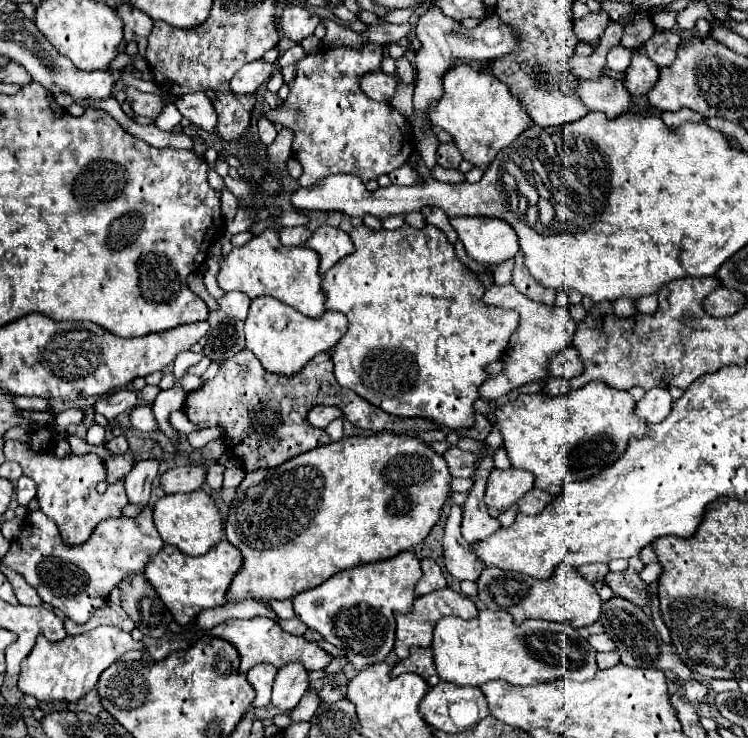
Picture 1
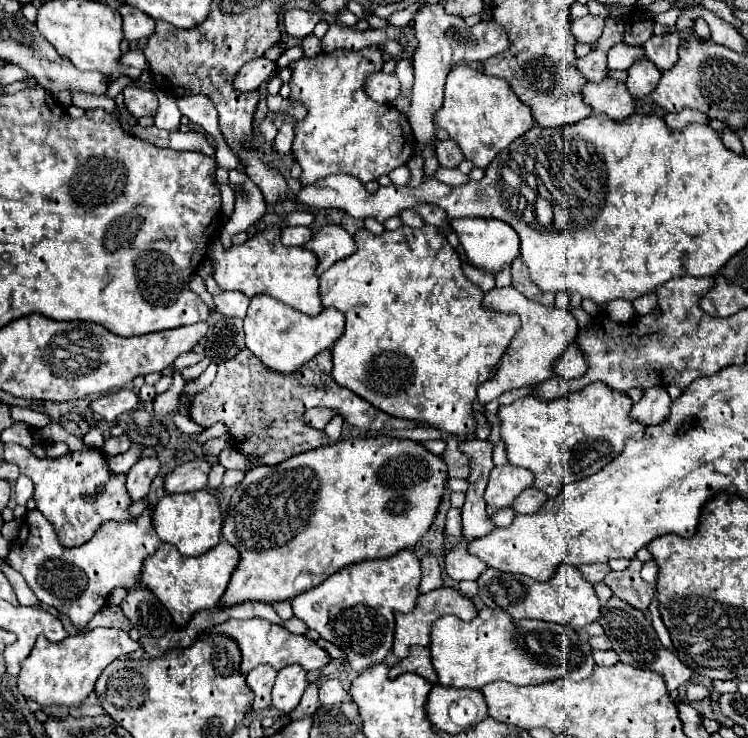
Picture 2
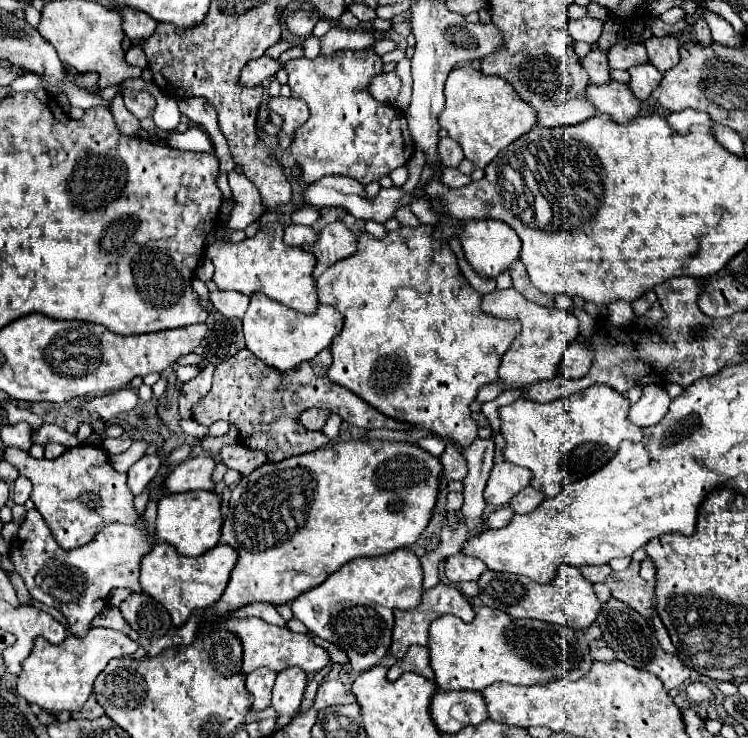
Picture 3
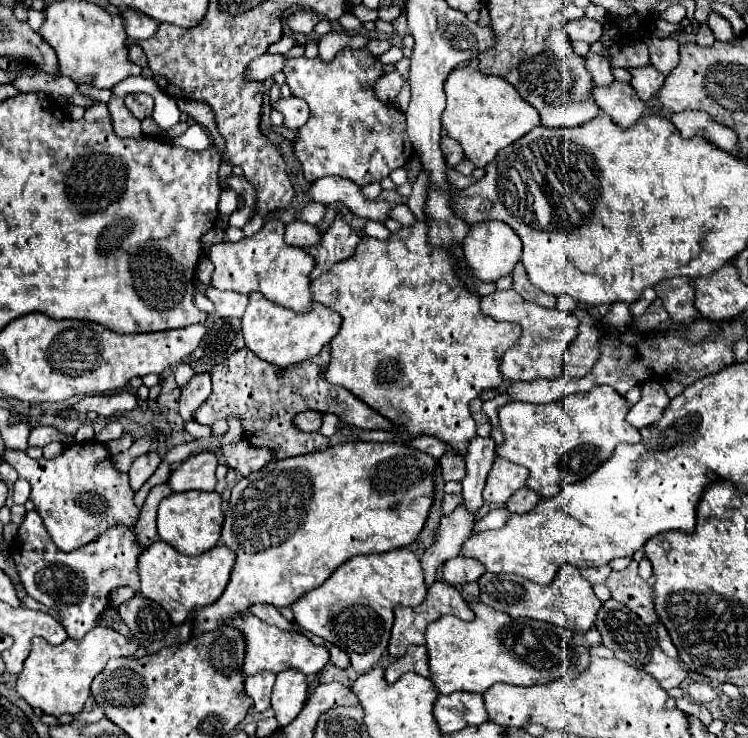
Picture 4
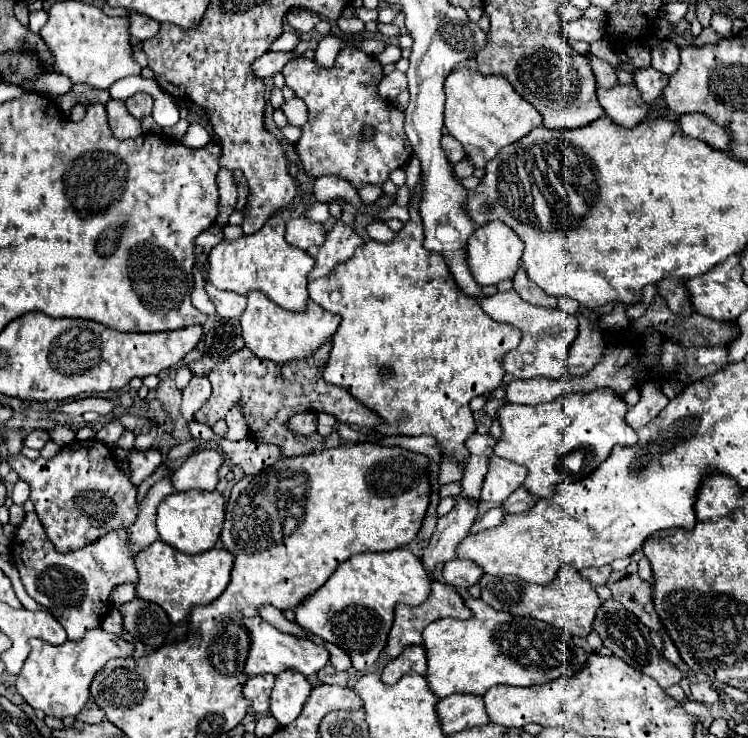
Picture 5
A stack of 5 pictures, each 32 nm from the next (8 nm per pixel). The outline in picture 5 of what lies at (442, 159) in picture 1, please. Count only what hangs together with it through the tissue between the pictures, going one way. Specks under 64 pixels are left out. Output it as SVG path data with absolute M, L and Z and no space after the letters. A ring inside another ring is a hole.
M442 136L442 148L446 150L446 156L448 156L448 160L450 160L452 164L460 162L460 160L466 156L462 144L460 144L454 136Z

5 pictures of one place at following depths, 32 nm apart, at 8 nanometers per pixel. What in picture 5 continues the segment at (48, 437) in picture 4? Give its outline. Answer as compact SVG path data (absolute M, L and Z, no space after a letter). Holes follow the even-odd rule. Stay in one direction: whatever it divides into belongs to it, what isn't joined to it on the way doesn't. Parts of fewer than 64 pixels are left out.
M34 430L34 432L30 432L30 434L24 438L24 446L26 446L26 448L36 448L36 450L40 450L46 442L48 442L46 430Z

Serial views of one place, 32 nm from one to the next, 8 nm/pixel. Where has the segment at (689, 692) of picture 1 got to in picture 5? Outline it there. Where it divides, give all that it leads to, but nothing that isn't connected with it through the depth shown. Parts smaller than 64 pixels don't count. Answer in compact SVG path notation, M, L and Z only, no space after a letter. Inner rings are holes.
M698 682L698 684L692 684L690 694L692 694L692 700L702 702L702 704L708 704L708 706L710 706L710 704L716 704L716 702L720 700L718 690L716 690L712 684L708 684L708 682Z

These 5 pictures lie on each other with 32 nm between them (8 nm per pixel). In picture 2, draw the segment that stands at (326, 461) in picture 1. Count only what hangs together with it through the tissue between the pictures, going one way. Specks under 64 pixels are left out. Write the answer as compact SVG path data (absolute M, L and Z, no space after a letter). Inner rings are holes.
M350 438L350 440L340 440L336 444L326 444L322 448L292 456L276 466L256 466L252 468L244 480L238 484L236 492L232 494L226 518L224 518L224 528L222 528L222 538L226 542L230 542L236 550L240 550L240 564L236 566L236 572L232 574L232 580L224 592L224 600L220 600L218 606L232 606L232 604L242 604L242 602L286 602L286 600L294 600L298 594L320 586L328 576L332 576L334 572L338 572L340 568L360 562L360 560L372 560L372 558L384 558L390 556L398 550L404 548L412 548L430 528L434 516L436 516L436 508L440 504L442 492L444 492L444 484L446 484L446 464L442 462L440 456L434 456L432 452L428 452L422 444L412 442L412 440L394 440L394 438Z

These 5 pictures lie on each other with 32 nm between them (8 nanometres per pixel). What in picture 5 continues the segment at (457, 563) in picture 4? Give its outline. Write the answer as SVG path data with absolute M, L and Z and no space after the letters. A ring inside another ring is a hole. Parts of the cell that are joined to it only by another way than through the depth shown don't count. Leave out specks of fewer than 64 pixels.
M450 560L444 564L444 580L460 592L478 584L480 578L482 578L480 566L472 564L470 560Z

